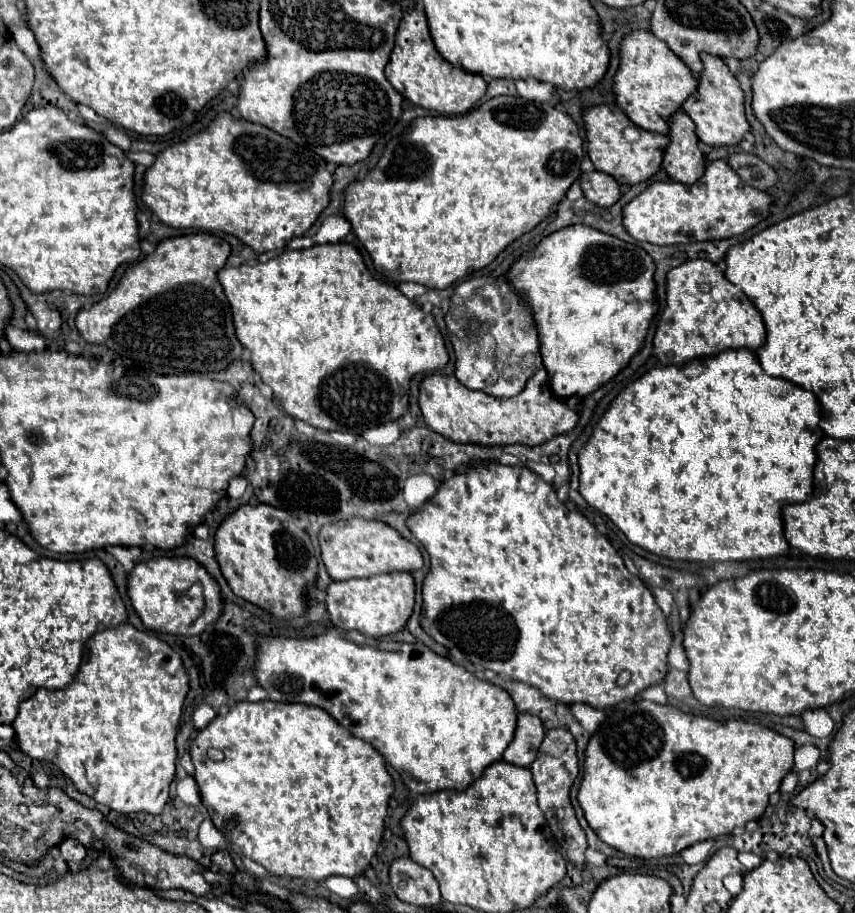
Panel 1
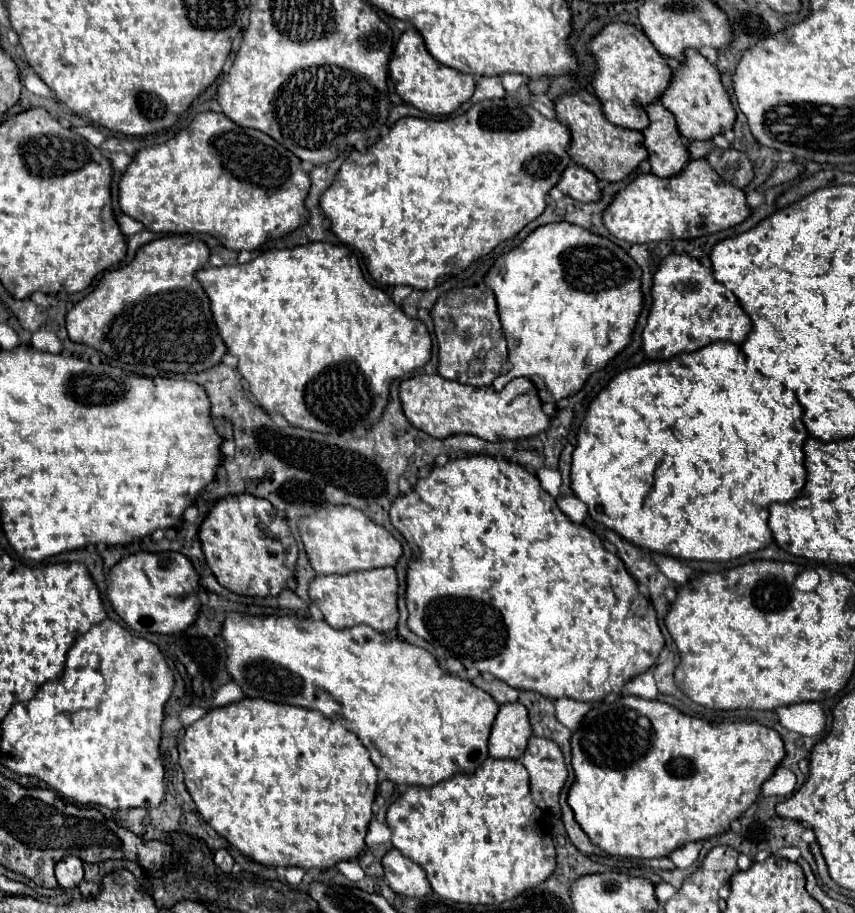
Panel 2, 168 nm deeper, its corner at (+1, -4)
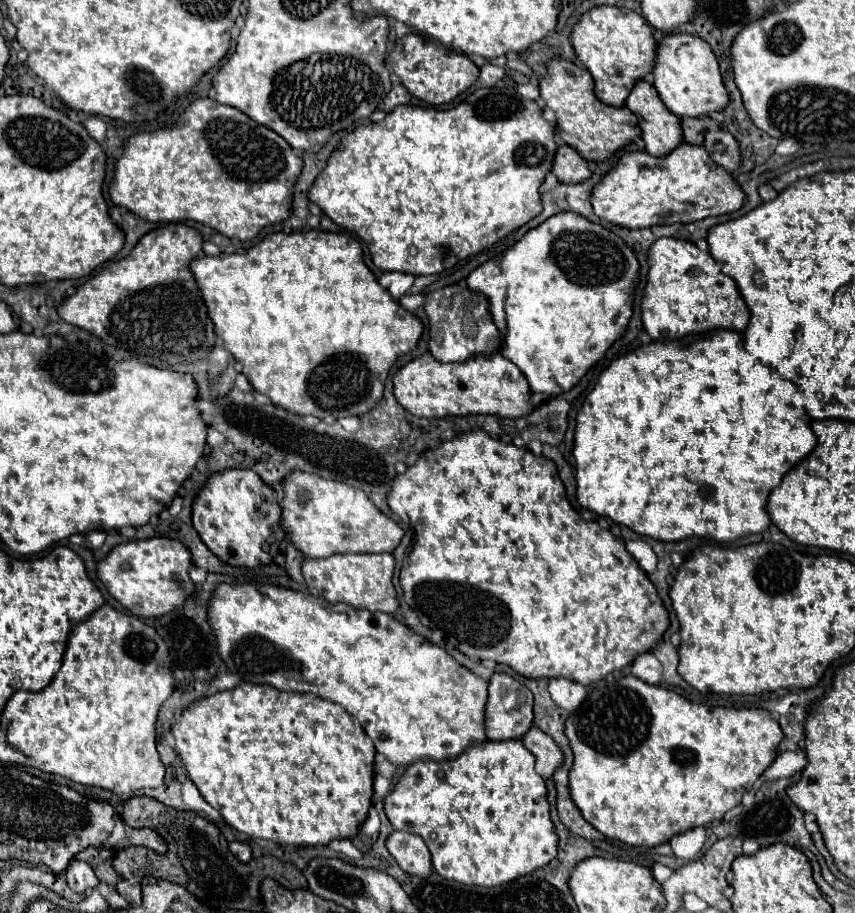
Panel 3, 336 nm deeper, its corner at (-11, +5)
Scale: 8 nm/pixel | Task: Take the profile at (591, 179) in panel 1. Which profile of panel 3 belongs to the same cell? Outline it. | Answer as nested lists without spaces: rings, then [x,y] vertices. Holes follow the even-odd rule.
[[[560,145],[556,153],[556,163],[552,167],[552,173],[562,181],[562,183],[584,183],[590,179],[592,171],[588,167],[588,161],[580,157],[572,147]]]

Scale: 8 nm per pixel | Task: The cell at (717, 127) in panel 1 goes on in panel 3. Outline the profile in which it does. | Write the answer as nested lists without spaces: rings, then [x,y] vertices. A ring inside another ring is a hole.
[[[668,35],[658,45],[658,59],[652,77],[662,101],[678,117],[704,117],[714,111],[722,111],[730,103],[714,51],[708,47],[708,43],[694,35]]]

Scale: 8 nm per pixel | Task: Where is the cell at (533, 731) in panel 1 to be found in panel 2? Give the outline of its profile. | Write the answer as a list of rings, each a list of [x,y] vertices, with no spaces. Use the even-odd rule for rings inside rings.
[[[520,702],[500,704],[488,738],[488,752],[492,758],[516,760],[524,754],[532,728],[528,722],[528,710]]]

